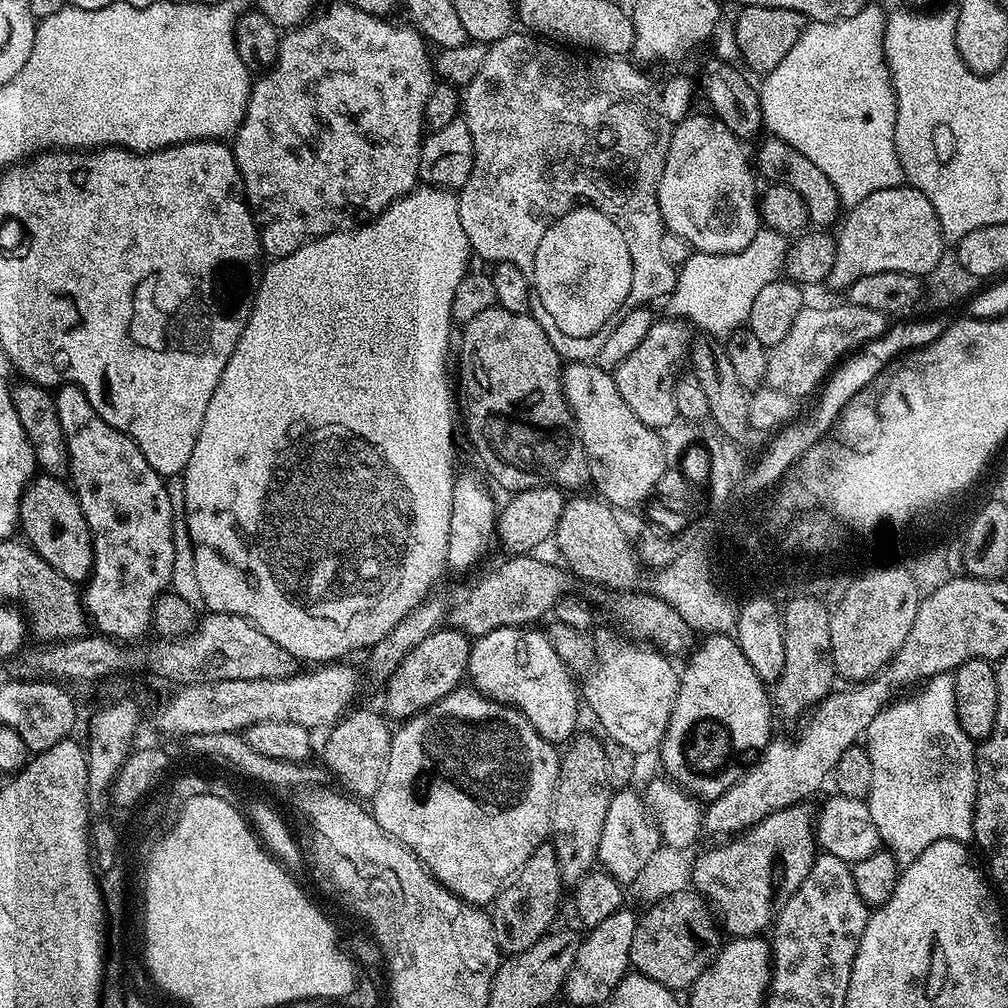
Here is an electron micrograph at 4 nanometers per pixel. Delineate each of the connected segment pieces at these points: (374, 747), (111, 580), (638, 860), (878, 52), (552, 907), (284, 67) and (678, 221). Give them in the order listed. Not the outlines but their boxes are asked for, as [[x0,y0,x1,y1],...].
[[322,708,393,798],[54,384,178,642],[596,790,662,886],[758,2,905,210],[490,842,566,954],[230,2,434,258],[658,114,762,252]]

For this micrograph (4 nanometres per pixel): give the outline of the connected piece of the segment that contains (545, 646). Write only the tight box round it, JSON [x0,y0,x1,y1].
[467,626,582,746]

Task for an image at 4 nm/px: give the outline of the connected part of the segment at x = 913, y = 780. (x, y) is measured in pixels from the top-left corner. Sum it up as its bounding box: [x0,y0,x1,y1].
[866,672,976,866]

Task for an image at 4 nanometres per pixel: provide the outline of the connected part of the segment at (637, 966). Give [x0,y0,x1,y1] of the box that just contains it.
[629,888,722,992]

